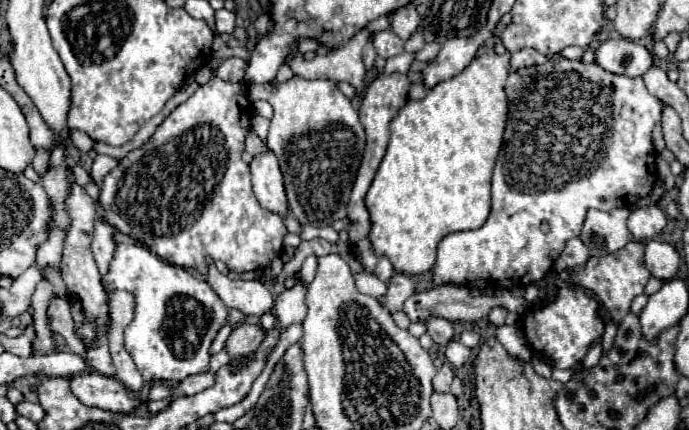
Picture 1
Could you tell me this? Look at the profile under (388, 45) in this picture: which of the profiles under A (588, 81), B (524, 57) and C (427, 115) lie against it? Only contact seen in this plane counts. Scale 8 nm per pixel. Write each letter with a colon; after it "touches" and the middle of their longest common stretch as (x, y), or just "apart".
A: apart
B: apart
C: apart

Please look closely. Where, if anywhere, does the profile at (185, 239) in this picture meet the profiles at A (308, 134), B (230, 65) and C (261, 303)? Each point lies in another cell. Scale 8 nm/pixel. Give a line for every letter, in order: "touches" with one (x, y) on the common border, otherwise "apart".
A: touches (247, 95)
B: touches (227, 80)
C: touches (207, 266)

